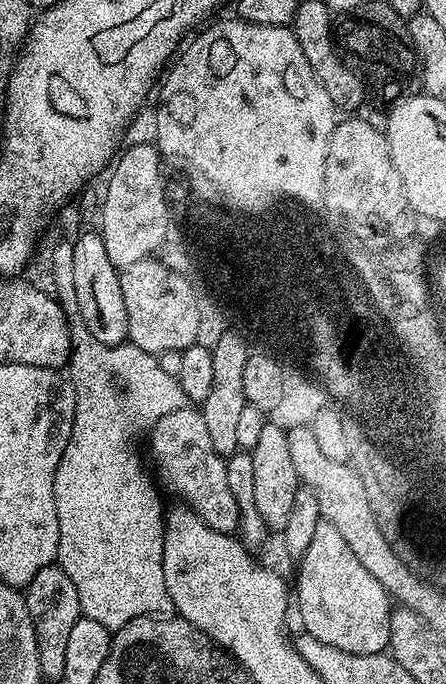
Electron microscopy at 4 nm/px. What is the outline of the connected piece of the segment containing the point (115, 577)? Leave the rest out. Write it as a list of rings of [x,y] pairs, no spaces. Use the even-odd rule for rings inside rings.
[[[76,318],[71,321],[70,327],[72,329],[72,359],[68,361],[66,365],[66,372],[69,377],[71,377],[72,381],[72,389],[76,392],[76,410],[74,412],[74,426],[72,427],[72,433],[70,434],[70,442],[66,446],[66,450],[62,454],[62,458],[58,464],[58,470],[54,474],[54,506],[58,510],[58,550],[56,551],[56,564],[62,571],[66,574],[66,578],[70,578],[70,582],[74,582],[74,590],[78,590],[78,602],[80,603],[81,613],[87,619],[93,620],[94,622],[98,622],[104,628],[109,630],[115,630],[117,628],[121,628],[122,626],[126,626],[126,622],[130,622],[134,618],[138,618],[139,616],[152,616],[153,614],[164,614],[172,608],[172,599],[168,597],[168,591],[166,590],[166,582],[164,581],[164,575],[162,574],[162,550],[164,549],[164,530],[166,527],[166,508],[165,505],[160,505],[160,496],[156,493],[157,485],[154,483],[152,485],[152,480],[150,477],[144,473],[144,468],[140,465],[140,456],[136,453],[136,435],[139,432],[147,433],[149,429],[151,429],[152,425],[156,423],[157,420],[160,420],[166,414],[170,414],[174,410],[182,410],[188,403],[189,398],[188,395],[184,393],[182,390],[182,386],[180,385],[180,379],[176,376],[171,376],[170,374],[166,374],[165,370],[162,370],[161,366],[159,366],[159,355],[153,354],[151,352],[147,352],[146,350],[142,350],[138,346],[134,346],[130,342],[125,342],[122,344],[103,344],[102,342],[98,342],[98,338],[94,338],[94,334],[90,334],[90,330],[84,325],[84,321]]]

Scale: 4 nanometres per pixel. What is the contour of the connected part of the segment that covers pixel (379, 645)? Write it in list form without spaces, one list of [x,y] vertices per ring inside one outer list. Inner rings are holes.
[[[321,519],[318,530],[314,530],[314,539],[304,555],[299,557],[298,564],[300,577],[296,580],[296,588],[294,584],[294,596],[300,599],[300,620],[307,635],[350,654],[378,654],[388,648],[393,609],[388,591],[370,575],[362,562],[358,562],[354,550],[346,544],[346,538],[342,538],[329,520]],[[340,583],[356,583],[372,599],[368,616],[332,616],[336,612],[336,604],[344,604],[348,600],[347,590],[336,585]],[[319,612],[324,616],[316,616]]]

